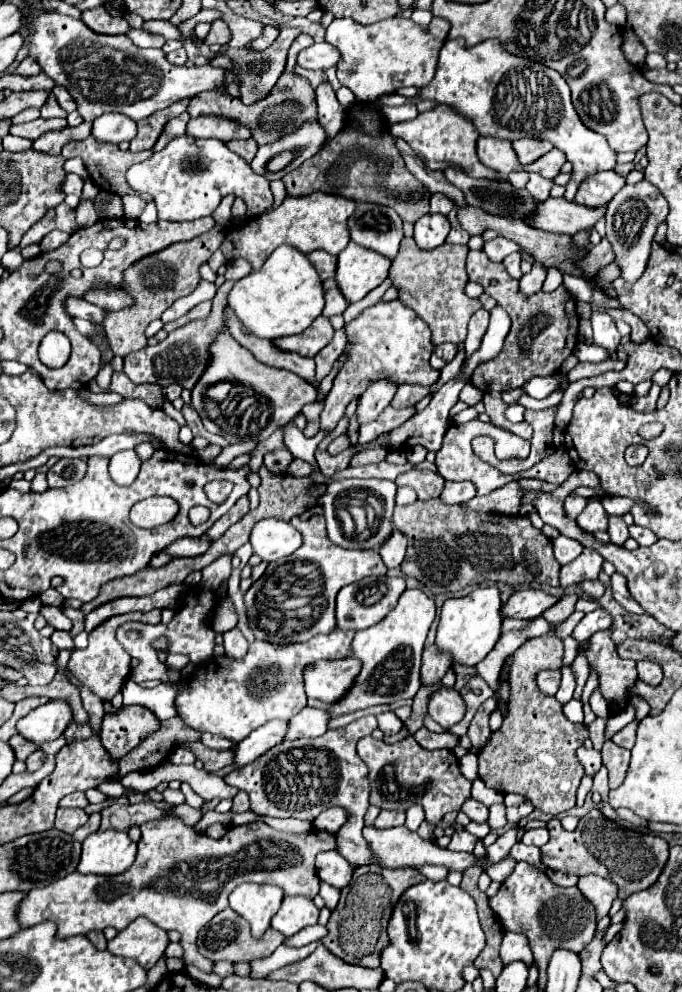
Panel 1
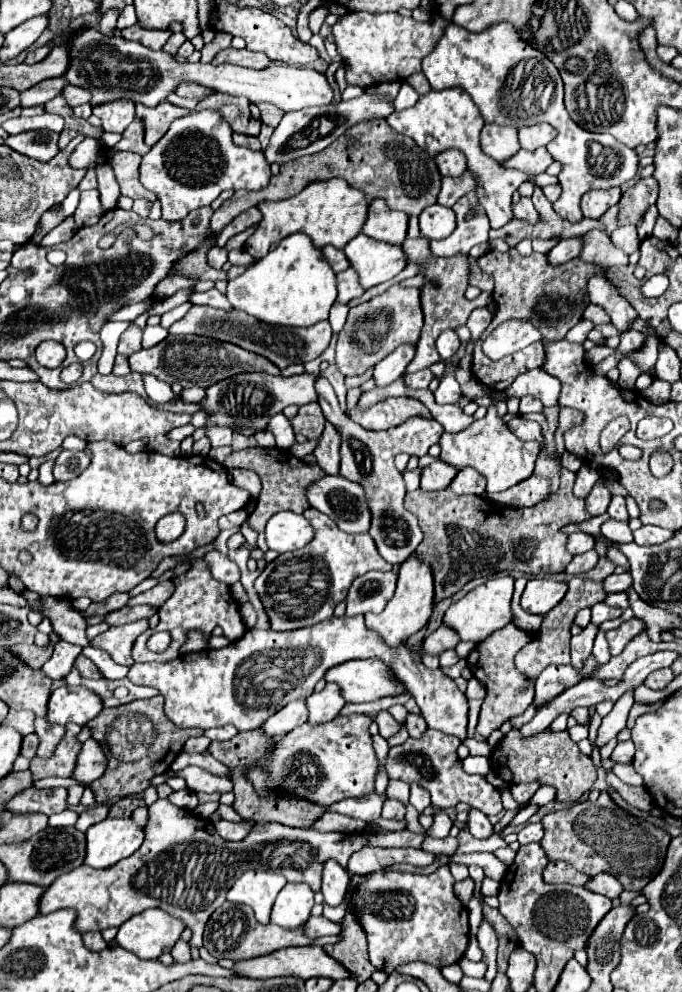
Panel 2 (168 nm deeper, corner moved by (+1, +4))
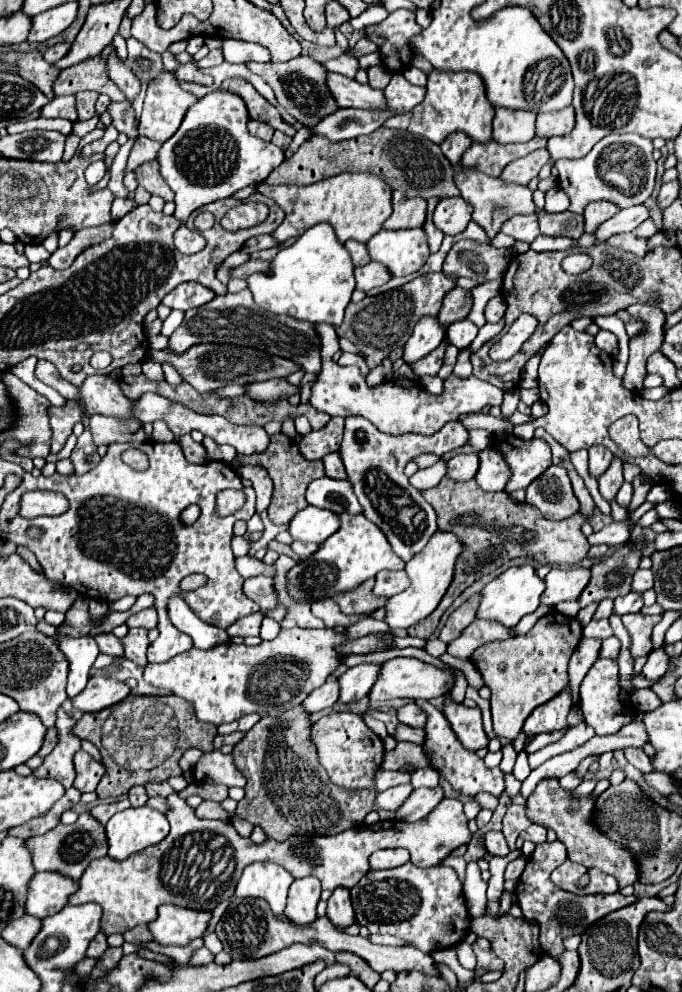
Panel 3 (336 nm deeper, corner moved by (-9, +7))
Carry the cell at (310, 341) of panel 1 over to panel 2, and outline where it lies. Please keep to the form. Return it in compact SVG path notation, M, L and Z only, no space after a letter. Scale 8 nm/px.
M192 306L184 318L180 318L178 322L174 322L170 326L168 332L174 336L176 334L196 334L196 336L206 336L206 338L236 344L244 350L250 350L254 354L268 358L280 370L284 370L286 366L292 366L292 364L306 364L306 362L318 358L328 348L330 338L332 338L332 328L326 320L318 322L310 328L278 328L278 326L266 324L266 322L262 322L242 310L236 310L236 308L218 310L218 308L210 308L210 306Z

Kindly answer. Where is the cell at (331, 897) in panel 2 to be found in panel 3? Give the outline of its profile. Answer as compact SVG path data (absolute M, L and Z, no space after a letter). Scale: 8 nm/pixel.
M334 889L332 897L328 899L328 913L326 915L338 927L348 927L354 923L354 909L352 909L348 889Z

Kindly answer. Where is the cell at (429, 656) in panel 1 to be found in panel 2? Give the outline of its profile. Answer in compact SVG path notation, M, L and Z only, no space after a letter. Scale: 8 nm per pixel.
M442 624L436 632L432 632L430 636L424 638L422 646L424 646L424 650L426 650L428 654L436 654L436 656L438 656L438 654L442 654L442 652L448 650L448 648L456 648L458 642L460 642L458 634L456 634L450 626Z

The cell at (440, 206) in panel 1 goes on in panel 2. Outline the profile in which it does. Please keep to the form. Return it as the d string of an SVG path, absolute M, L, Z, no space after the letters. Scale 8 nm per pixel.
M466 170L462 176L446 176L442 178L442 190L438 202L442 206L454 206L460 200L460 196L472 192L474 188L478 188L478 182L470 170Z

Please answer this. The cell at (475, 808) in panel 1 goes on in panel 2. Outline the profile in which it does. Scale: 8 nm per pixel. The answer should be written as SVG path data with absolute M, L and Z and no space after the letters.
M470 810L470 820L468 820L468 830L474 838L478 840L484 840L484 838L490 838L494 834L494 826L490 824L488 816L478 812L478 810Z

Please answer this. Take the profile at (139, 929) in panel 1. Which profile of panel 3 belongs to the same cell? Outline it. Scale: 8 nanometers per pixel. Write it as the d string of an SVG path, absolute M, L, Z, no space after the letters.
M162 905L156 921L148 923L152 941L158 945L188 945L200 937L208 925L208 911L192 911L176 905Z

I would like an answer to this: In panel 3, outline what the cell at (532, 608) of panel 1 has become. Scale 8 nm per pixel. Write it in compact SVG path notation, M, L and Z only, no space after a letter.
M584 567L572 569L552 569L546 575L546 589L540 597L540 603L546 607L554 607L562 601L576 601L582 589L590 581L590 571Z

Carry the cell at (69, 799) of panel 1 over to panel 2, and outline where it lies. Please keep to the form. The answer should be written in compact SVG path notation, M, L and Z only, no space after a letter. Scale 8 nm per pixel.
M28 786L18 792L12 800L6 802L6 810L12 814L56 814L66 810L66 788L46 788L38 790L36 786Z

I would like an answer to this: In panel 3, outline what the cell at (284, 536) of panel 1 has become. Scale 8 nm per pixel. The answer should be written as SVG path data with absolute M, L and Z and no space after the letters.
M308 505L288 523L288 533L294 541L304 543L322 543L340 527L338 515L328 509L318 509Z

